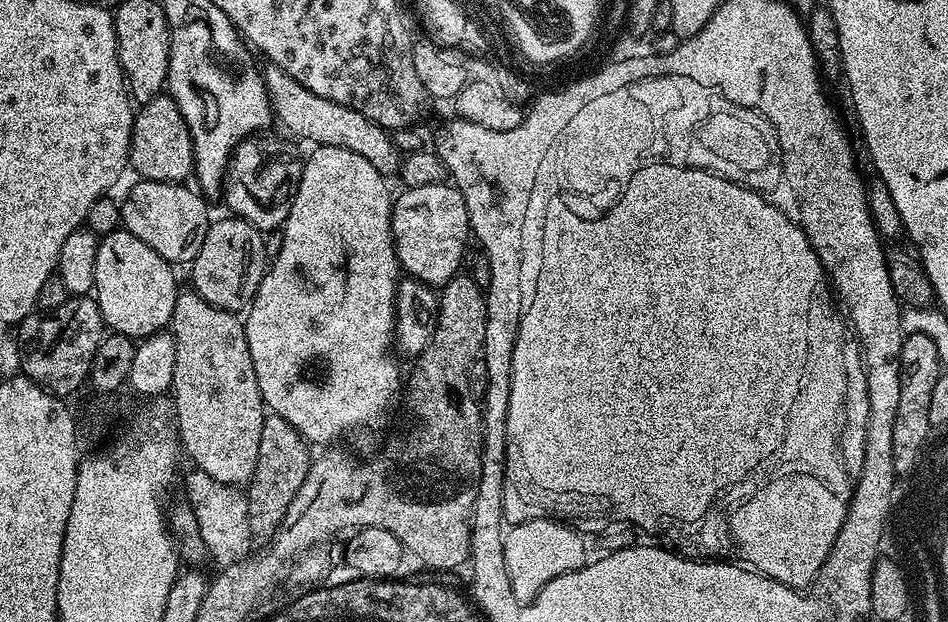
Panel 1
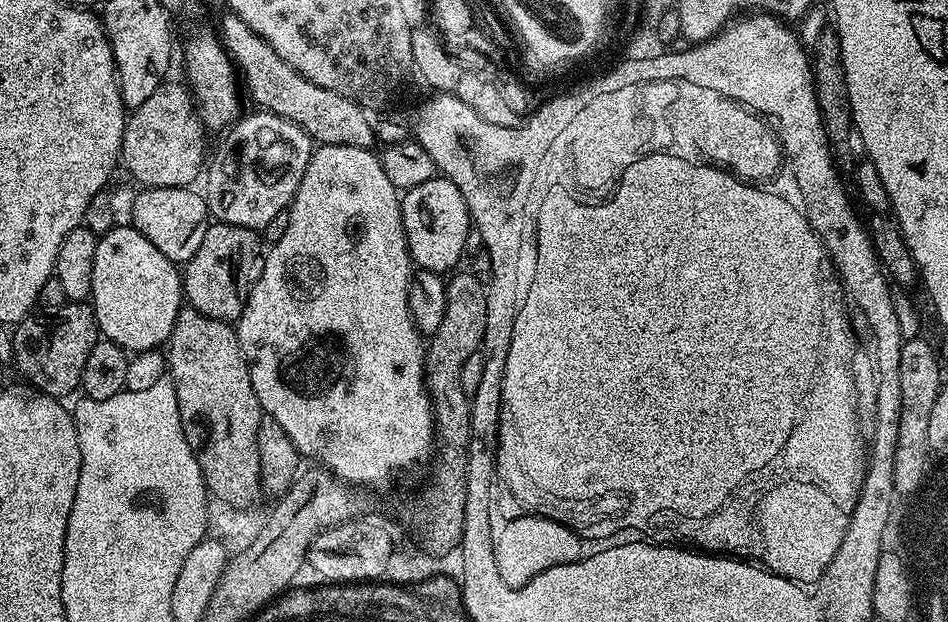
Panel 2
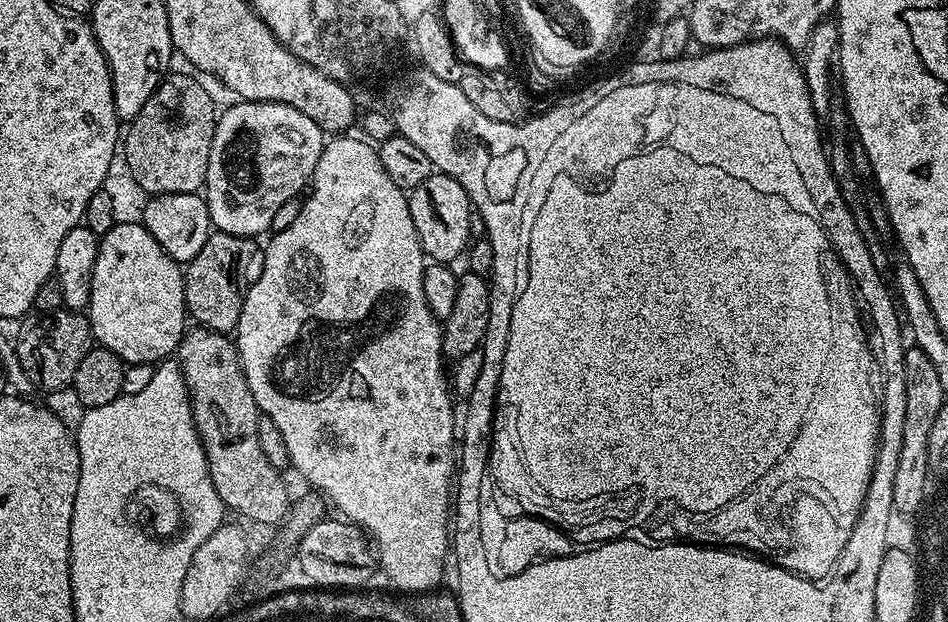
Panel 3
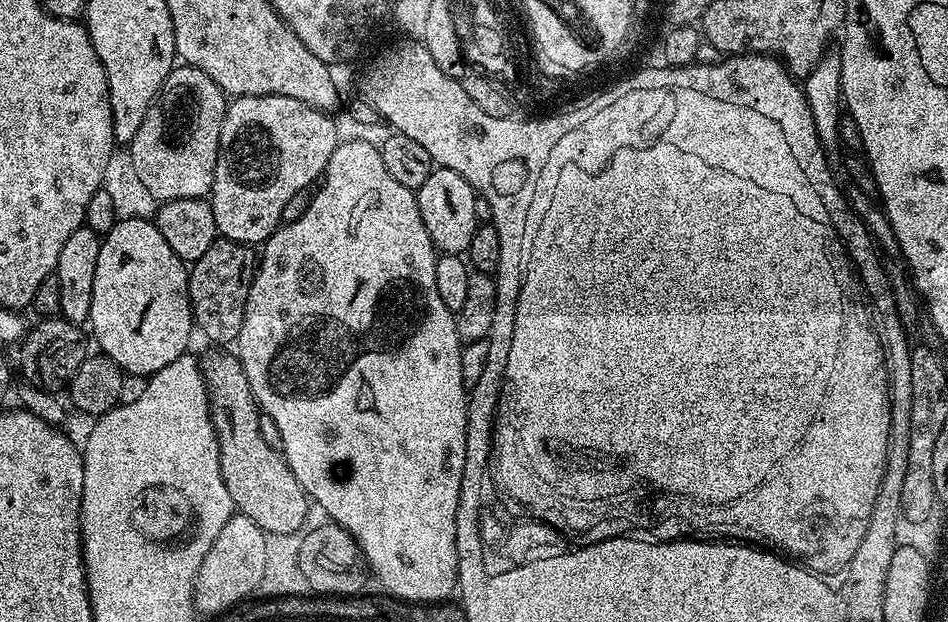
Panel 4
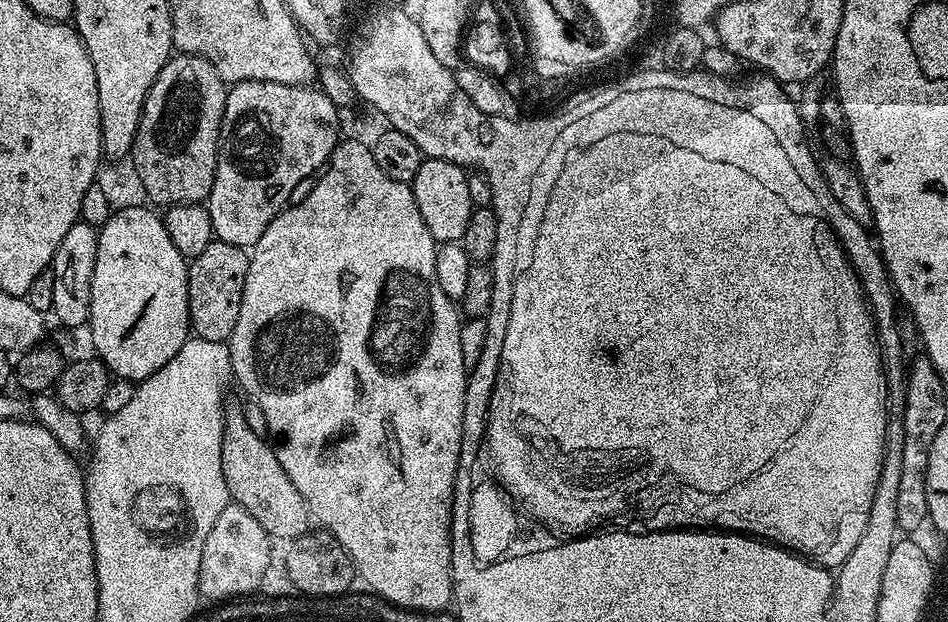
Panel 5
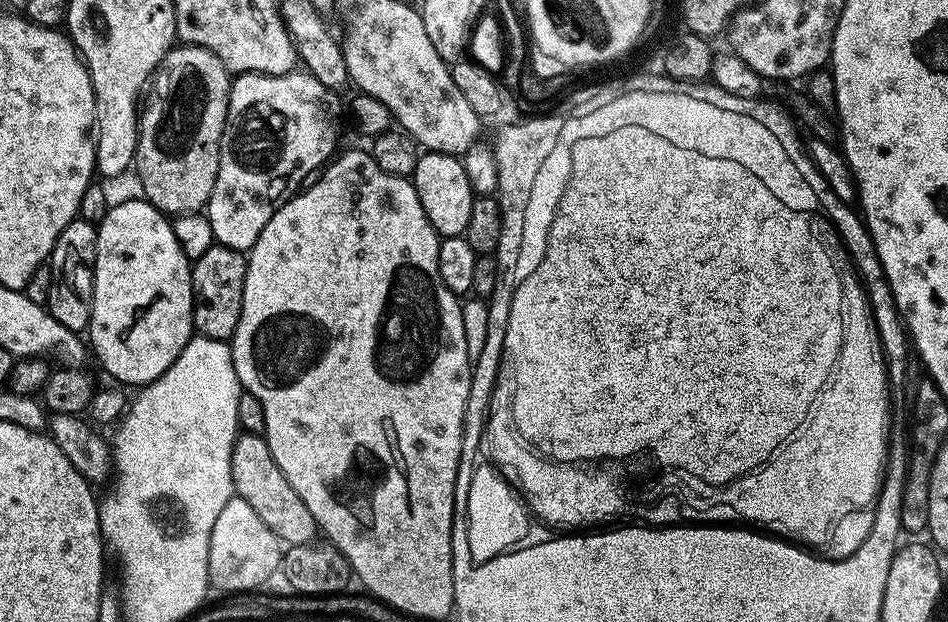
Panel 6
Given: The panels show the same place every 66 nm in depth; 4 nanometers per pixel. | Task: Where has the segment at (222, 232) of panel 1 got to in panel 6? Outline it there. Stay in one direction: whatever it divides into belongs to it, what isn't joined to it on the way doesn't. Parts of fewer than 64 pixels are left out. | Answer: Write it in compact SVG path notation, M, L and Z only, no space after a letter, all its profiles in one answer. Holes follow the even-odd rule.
M213 243L206 254L202 254L192 265L192 286L196 290L197 305L194 313L194 328L199 335L209 336L215 340L231 341L238 326L238 318L242 314L242 294L246 286L246 270L248 258L245 253Z

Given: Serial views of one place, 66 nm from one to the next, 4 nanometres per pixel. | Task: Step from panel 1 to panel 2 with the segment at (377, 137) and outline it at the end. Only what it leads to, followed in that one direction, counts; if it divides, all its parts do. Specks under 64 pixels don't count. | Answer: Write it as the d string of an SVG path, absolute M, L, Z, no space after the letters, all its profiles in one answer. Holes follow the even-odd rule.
M224 14L220 20L220 28L218 27L218 35L220 41L224 43L228 56L236 65L239 79L242 81L247 95L248 92L252 95L252 100L256 103L253 105L259 106L265 112L273 112L298 126L302 126L302 130L306 130L308 137L317 145L333 144L334 146L372 148L377 143L373 121L368 121L364 117L365 109L361 105L356 104L350 98L342 98L342 94L334 94L334 90L314 86L314 82L302 78L302 74L298 74L298 70L294 70L294 66L286 66L286 62L282 62L282 58L278 58L275 50L261 36L254 34L254 30L250 30L250 26L246 26L246 22L242 22L242 18Z

